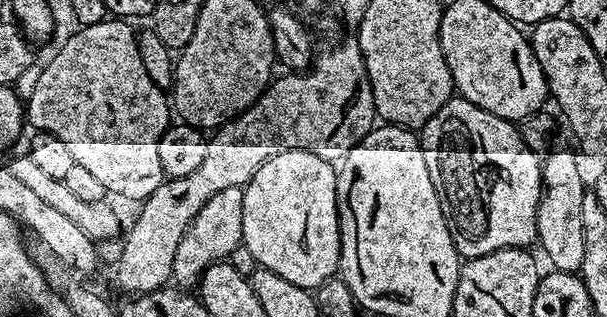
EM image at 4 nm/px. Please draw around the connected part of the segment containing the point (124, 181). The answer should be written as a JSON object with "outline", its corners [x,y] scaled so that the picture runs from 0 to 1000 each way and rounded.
{"outline":[[[180,54],[161,79],[132,85],[124,104],[114,107],[107,120],[114,123],[107,129],[105,151],[74,205],[72,227],[61,243],[59,265],[54,268],[46,312],[43,300],[43,375],[51,397],[54,388],[54,404],[81,413],[89,432],[96,432],[96,445],[109,445],[109,470],[115,470],[115,495],[122,495],[122,508],[129,521],[135,521],[153,558],[161,571],[168,571],[173,606],[185,612],[186,603],[188,612],[199,615],[204,628],[234,634],[241,621],[247,621],[247,609],[254,609],[254,596],[260,596],[260,584],[270,574],[273,562],[267,533],[267,508],[260,508],[260,445],[272,407],[280,394],[280,375],[277,375],[277,350],[280,363],[280,312],[241,230],[241,215],[234,205],[234,180],[224,139],[226,88],[217,88],[211,73],[216,69],[206,66],[198,54]]]}

